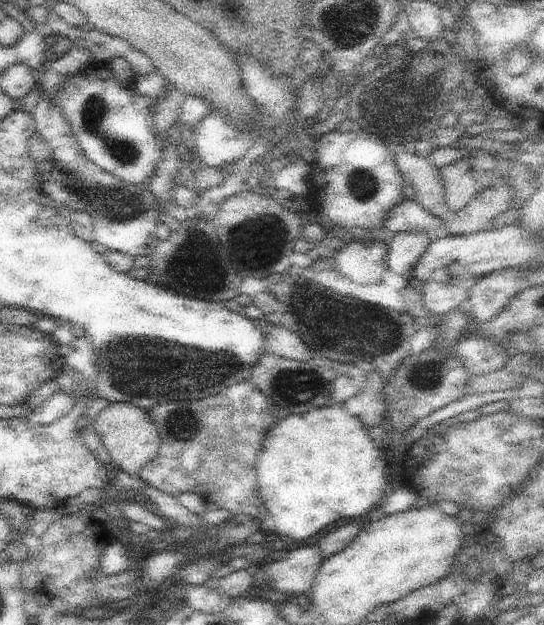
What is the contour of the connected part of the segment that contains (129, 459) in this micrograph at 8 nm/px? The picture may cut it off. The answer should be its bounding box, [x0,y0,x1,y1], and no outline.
[94,402,161,476]

